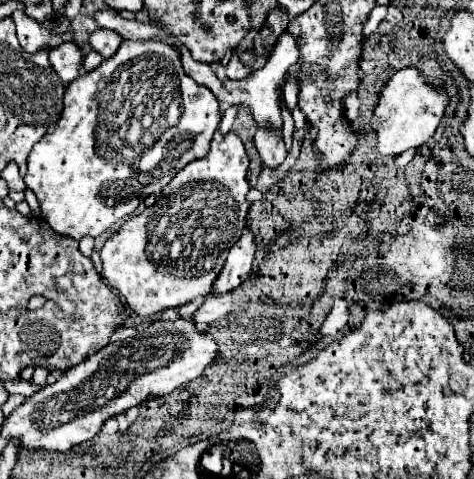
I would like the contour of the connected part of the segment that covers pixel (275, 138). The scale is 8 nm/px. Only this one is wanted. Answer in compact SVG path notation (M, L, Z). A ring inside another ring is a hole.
M272 127L258 129L254 135L254 145L258 149L262 163L268 167L278 167L286 159L282 129L276 129L276 133L272 133Z

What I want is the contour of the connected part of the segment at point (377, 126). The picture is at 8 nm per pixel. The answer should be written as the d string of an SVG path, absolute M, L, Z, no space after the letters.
M414 67L400 69L390 81L384 83L380 99L372 117L372 131L376 133L376 153L382 157L396 157L408 149L422 147L436 131L440 117L448 105L448 97L432 89Z

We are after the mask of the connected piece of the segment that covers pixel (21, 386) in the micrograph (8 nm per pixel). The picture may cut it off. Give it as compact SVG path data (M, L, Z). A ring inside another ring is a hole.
M18 377L18 379L14 379L14 381L6 381L4 387L6 387L8 393L20 393L20 395L24 395L24 397L32 397L32 393L36 393L36 391L40 389L40 385L30 383L30 381L22 379L22 377Z

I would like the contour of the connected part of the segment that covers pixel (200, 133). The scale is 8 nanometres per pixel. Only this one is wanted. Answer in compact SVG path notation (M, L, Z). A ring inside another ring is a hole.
M124 39L120 49L104 59L96 69L88 71L86 75L80 75L76 81L72 81L64 93L64 111L62 111L62 117L56 125L56 129L52 133L48 133L44 139L40 139L32 153L28 155L28 173L24 177L26 181L26 187L32 189L40 201L40 209L42 209L42 217L48 221L48 225L56 231L56 233L62 233L62 235L68 235L72 239L82 239L84 235L90 235L90 237L98 237L102 235L106 229L110 229L116 221L120 221L122 217L126 215L132 215L136 211L136 207L152 193L160 193L164 189L164 185L190 161L198 159L198 157L204 157L210 149L210 141L212 141L212 135L214 131L218 129L220 125L220 109L218 109L218 99L214 97L214 93L204 87L204 85L198 85L192 77L188 77L182 69L182 61L180 61L180 53L174 45L168 45L166 41L128 41ZM164 97L174 97L174 107L168 109L168 105L164 105Z

